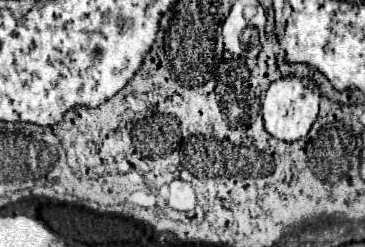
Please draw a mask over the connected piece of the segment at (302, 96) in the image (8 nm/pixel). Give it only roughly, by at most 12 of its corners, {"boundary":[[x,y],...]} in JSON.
{"boundary":[[271,83],[261,103],[265,129],[287,143],[317,119],[317,83]]}

